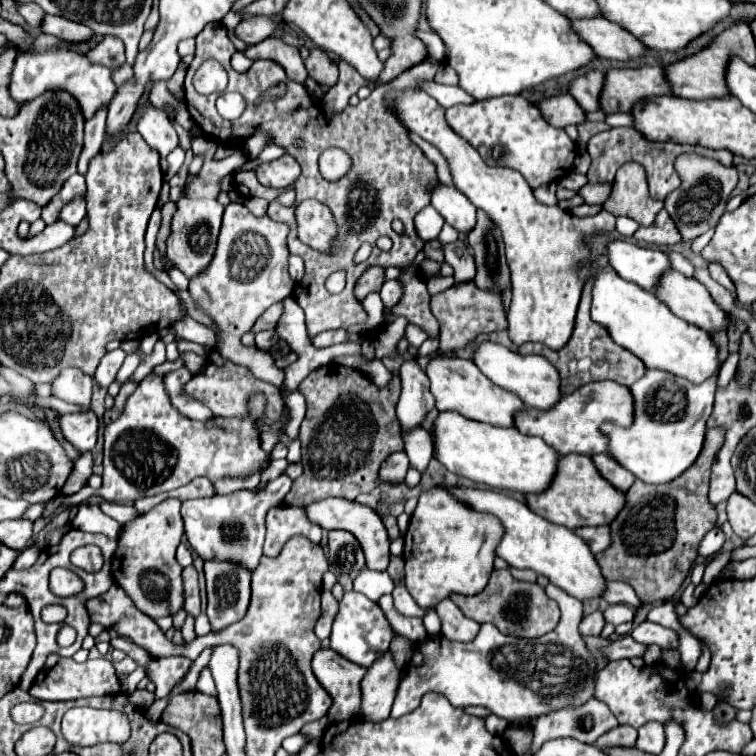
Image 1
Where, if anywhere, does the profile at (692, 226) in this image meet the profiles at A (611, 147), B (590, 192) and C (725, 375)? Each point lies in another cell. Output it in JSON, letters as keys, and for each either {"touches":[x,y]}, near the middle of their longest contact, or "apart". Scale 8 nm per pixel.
{"A":{"touches":[699,155]},"B":"apart","C":"apart"}

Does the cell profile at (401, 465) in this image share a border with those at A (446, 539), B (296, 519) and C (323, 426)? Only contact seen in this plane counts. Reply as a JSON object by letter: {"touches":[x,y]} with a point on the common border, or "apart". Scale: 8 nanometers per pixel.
{"A":"apart","B":"apart","C":{"touches":[385,459]}}

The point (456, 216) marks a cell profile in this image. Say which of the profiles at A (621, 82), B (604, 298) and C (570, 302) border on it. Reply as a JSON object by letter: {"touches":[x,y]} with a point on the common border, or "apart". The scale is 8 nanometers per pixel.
{"A":"apart","B":"apart","C":{"touches":[466,196]}}

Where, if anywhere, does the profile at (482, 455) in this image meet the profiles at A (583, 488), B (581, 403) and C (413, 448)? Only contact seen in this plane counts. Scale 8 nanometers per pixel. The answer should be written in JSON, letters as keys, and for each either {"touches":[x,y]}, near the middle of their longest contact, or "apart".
{"A":{"touches":[552,481]},"B":{"touches":[539,437]},"C":{"touches":[432,445]}}

